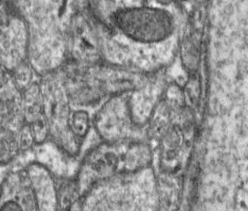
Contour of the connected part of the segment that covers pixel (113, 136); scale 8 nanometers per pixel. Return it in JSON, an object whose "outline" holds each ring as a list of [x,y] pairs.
{"outline":[[[119,93],[104,99],[104,105],[95,115],[94,126],[102,139],[108,143],[132,140],[151,144],[148,124],[139,126],[131,120],[128,96],[129,93]]]}

